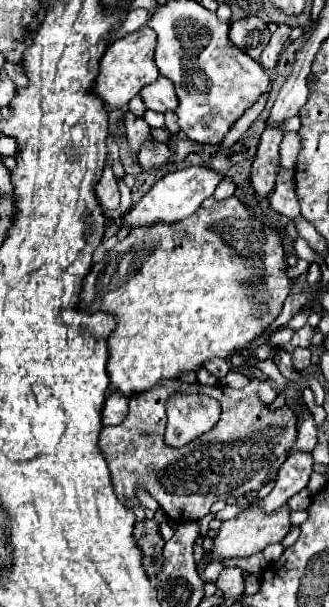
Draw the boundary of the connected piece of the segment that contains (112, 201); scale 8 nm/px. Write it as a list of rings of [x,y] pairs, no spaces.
[[[109,165],[103,167],[103,175],[95,185],[95,195],[99,205],[103,207],[103,211],[111,211],[119,207],[119,187],[113,175],[113,169]]]

